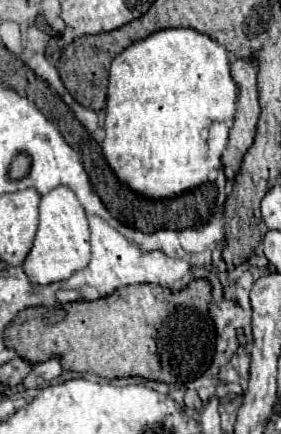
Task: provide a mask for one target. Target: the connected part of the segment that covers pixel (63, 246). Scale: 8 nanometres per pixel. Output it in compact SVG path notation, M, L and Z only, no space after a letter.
M59 186L49 194L41 196L39 204L39 228L35 236L35 244L23 262L23 272L33 284L53 284L71 278L77 270L85 268L91 258L89 248L89 224L83 206L79 204L73 190L67 186Z

